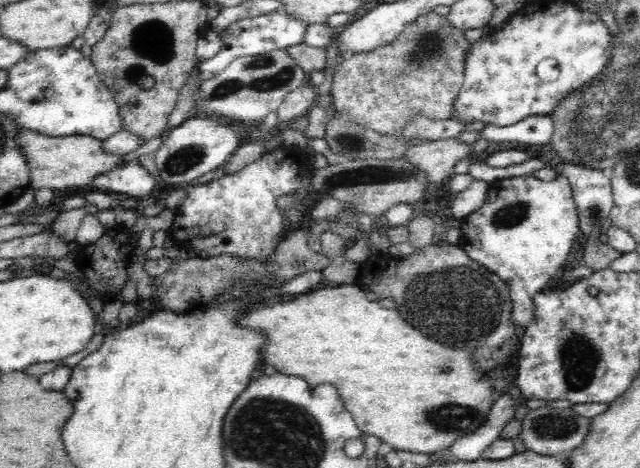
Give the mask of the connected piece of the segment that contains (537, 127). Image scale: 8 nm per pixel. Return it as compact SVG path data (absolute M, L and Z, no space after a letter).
M532 115L525 117L518 123L508 125L508 127L498 127L497 125L485 125L478 132L480 141L496 141L502 143L507 141L517 141L544 147L549 143L554 133L554 120L550 115Z

